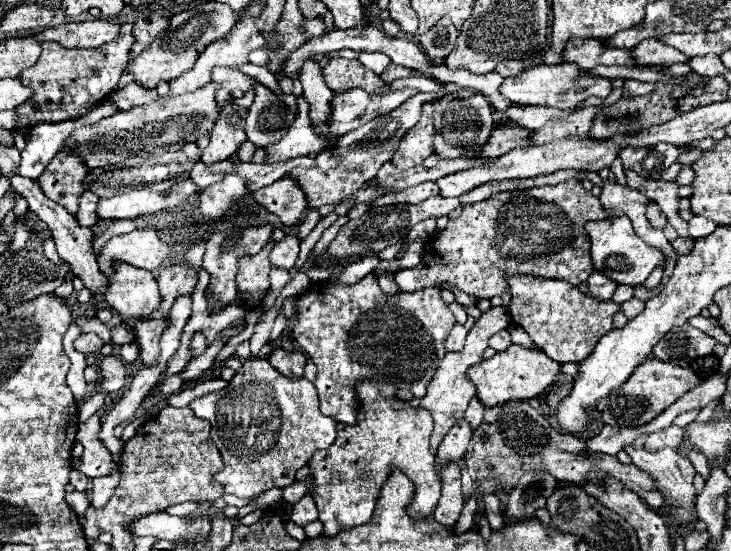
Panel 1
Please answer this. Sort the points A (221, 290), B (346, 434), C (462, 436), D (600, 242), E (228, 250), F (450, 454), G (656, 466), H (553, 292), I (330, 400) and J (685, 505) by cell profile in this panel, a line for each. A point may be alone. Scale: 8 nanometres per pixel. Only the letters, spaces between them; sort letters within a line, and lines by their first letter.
A E
B
C F
D
G J
H
I

